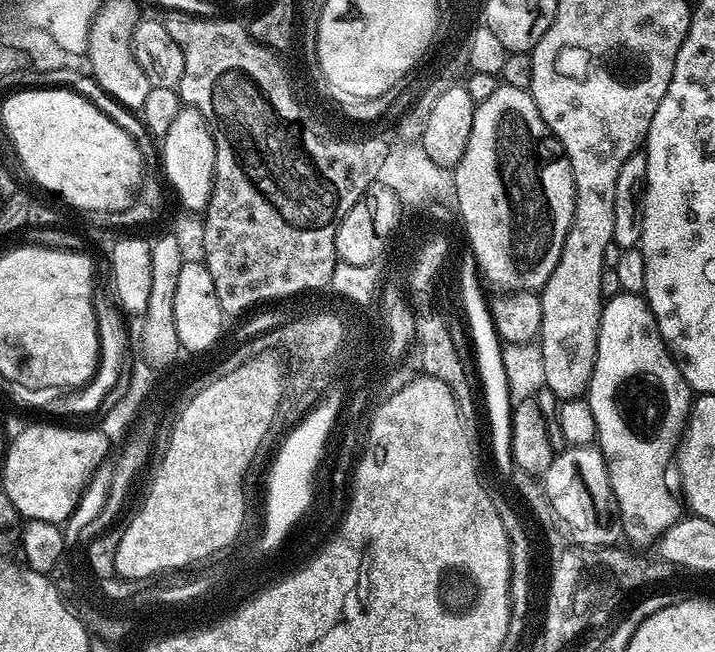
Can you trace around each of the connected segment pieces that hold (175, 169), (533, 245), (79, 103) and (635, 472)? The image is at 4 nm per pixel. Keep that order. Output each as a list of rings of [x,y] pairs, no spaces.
[[[182,106],[178,118],[162,138],[162,160],[167,187],[176,191],[180,204],[192,212],[203,213],[212,198],[216,182],[216,147],[206,118],[196,108]]]
[[[501,83],[500,88],[494,90],[490,98],[486,98],[486,102],[477,104],[474,122],[470,126],[470,142],[466,142],[466,154],[462,154],[462,158],[455,165],[454,176],[458,220],[460,224],[464,223],[464,232],[468,235],[467,247],[476,255],[476,265],[480,268],[483,279],[496,288],[505,288],[502,290],[508,294],[535,293],[543,288],[550,274],[554,274],[554,266],[558,266],[558,258],[562,254],[568,232],[572,229],[572,222],[576,219],[576,183],[562,142],[550,130],[550,126],[546,126],[538,106],[532,100],[531,91]]]
[[[29,87],[26,94],[10,101],[10,106],[4,108],[4,117],[10,118],[7,135],[16,136],[16,156],[23,166],[34,166],[35,172],[50,182],[49,193],[64,192],[65,202],[84,212],[103,214],[126,210],[136,200],[136,193],[146,180],[145,158],[122,126],[106,118],[98,106],[89,102],[87,95],[80,93],[79,96],[78,93],[67,88]]]
[[[620,291],[616,297],[603,301],[594,374],[590,378],[586,399],[590,410],[594,410],[596,439],[604,461],[608,463],[608,477],[618,502],[623,535],[629,536],[636,544],[651,545],[682,516],[681,501],[673,485],[672,488],[668,485],[668,472],[670,476],[670,465],[674,460],[676,445],[684,435],[694,393],[688,387],[686,378],[682,378],[676,357],[668,351],[658,330],[658,322],[643,295]]]

